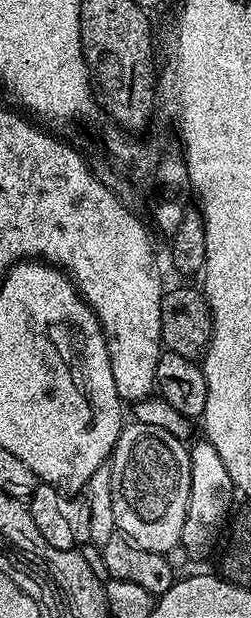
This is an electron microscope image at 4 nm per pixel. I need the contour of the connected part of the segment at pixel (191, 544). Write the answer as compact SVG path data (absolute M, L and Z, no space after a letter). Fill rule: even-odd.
M200 437L196 444L191 444L188 447L188 456L190 457L190 501L186 505L186 521L182 521L180 545L185 547L186 553L189 554L192 561L197 561L203 555L211 553L212 546L215 545L216 538L220 535L220 530L223 527L225 530L226 524L230 519L228 510L232 507L234 488L230 473L226 473L226 465L222 465L222 457L218 457L218 449L214 449L214 445L208 442L207 438Z

